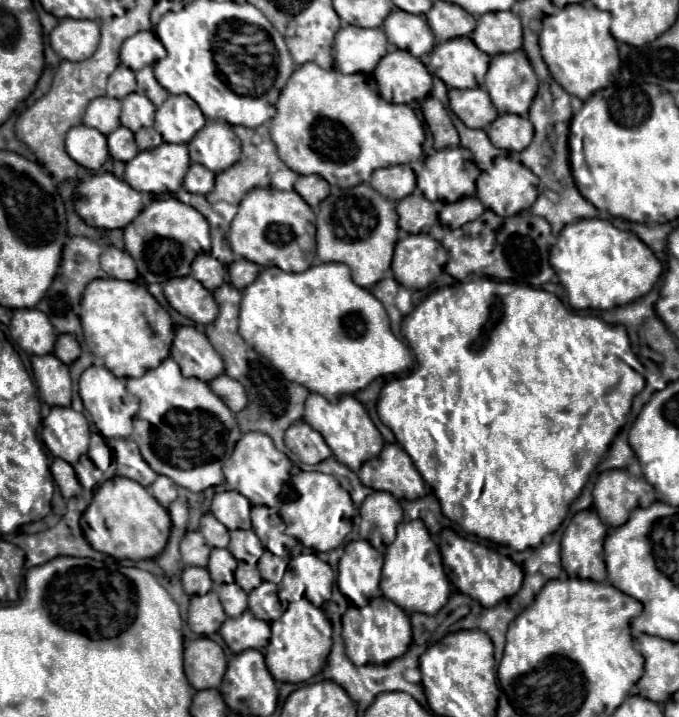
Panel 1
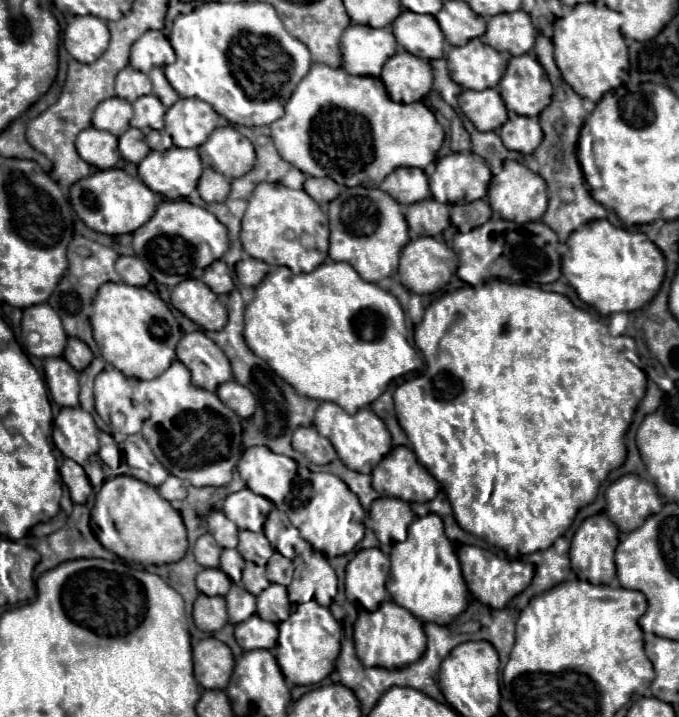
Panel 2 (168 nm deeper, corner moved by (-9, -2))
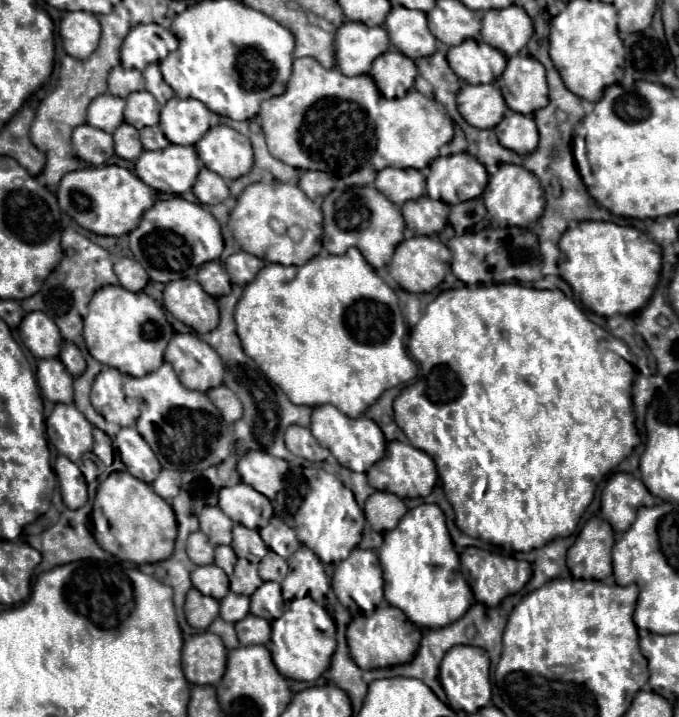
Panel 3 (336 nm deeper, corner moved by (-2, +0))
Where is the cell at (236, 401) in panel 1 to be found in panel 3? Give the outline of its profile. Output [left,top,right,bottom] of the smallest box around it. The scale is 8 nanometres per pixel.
[206,384,242,424]

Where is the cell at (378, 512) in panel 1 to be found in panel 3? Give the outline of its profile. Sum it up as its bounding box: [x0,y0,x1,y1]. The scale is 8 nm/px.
[363,492,408,532]

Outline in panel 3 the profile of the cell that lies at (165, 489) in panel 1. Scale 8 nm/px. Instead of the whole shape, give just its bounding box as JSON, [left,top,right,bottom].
[152,470,180,500]

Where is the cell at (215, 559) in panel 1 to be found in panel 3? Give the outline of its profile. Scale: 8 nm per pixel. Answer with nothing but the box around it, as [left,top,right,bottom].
[212,546,236,576]

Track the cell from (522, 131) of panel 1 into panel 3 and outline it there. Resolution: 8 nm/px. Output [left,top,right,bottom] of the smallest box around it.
[494,112,538,154]

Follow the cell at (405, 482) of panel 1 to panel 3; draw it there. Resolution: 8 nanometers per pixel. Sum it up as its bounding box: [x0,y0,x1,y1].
[368,442,438,498]

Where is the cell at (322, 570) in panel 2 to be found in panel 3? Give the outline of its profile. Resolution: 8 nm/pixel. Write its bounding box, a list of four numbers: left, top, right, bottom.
[281,547,330,602]

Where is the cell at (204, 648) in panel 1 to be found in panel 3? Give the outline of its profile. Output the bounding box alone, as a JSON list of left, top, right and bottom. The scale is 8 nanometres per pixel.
[182,632,226,686]

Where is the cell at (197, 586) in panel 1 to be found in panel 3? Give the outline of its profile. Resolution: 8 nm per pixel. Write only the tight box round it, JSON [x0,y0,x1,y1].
[190,564,228,600]

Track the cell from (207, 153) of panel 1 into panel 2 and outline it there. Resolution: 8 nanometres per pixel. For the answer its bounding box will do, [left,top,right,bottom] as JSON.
[199,126,255,180]

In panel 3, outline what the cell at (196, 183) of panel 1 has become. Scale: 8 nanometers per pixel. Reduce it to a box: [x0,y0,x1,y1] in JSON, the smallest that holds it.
[192,168,230,204]

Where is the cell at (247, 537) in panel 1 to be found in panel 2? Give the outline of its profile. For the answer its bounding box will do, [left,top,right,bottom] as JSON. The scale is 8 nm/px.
[237,530,273,566]

